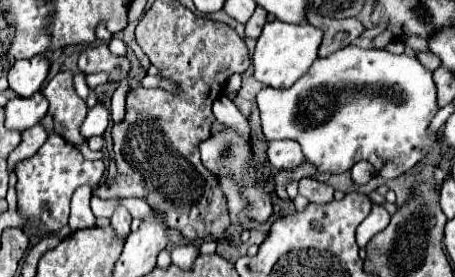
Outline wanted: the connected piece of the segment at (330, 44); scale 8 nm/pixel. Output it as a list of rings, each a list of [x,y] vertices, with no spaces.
[[[315,16],[315,18],[307,18],[307,22],[317,26],[319,30],[323,30],[323,42],[319,46],[319,58],[331,56],[333,52],[349,46],[363,30],[361,22],[357,22],[355,18],[349,18],[349,20],[327,20],[327,18]]]

